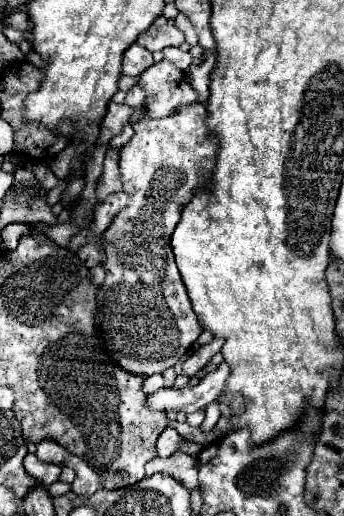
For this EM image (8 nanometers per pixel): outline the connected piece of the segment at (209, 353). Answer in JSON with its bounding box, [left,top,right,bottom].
[183,338,223,376]

